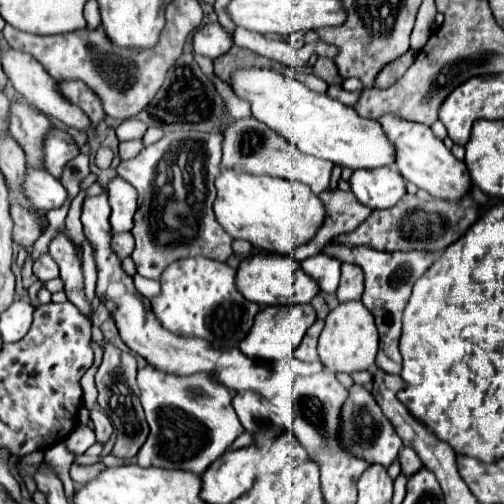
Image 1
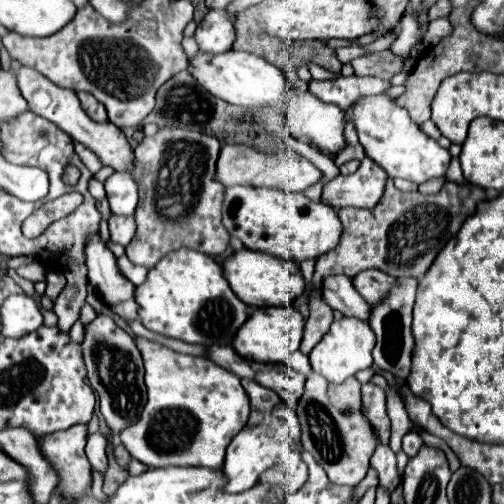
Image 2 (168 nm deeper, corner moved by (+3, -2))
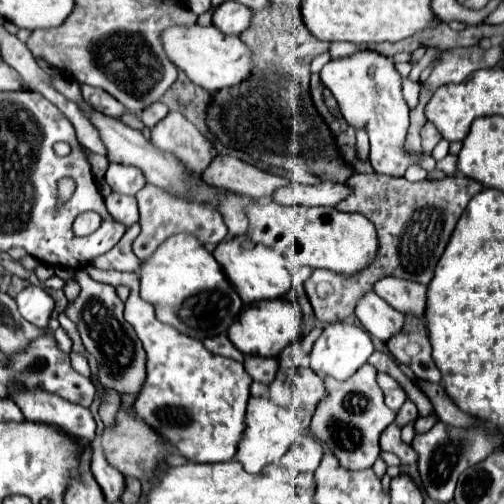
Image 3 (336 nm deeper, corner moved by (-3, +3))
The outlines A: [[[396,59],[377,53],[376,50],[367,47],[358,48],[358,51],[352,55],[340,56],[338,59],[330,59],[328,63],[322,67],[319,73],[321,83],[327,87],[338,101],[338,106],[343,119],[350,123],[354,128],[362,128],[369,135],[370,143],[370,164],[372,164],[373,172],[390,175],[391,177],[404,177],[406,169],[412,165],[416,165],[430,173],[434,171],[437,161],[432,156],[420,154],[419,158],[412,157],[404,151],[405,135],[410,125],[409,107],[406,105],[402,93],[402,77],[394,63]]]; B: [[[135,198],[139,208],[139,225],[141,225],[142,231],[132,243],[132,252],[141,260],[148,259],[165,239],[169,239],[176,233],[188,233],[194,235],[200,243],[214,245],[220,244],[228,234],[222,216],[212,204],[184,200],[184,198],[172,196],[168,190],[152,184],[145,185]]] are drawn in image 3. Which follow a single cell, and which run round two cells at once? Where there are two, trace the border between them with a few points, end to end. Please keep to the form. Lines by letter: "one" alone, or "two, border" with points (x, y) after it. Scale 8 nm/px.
A: one
B: one

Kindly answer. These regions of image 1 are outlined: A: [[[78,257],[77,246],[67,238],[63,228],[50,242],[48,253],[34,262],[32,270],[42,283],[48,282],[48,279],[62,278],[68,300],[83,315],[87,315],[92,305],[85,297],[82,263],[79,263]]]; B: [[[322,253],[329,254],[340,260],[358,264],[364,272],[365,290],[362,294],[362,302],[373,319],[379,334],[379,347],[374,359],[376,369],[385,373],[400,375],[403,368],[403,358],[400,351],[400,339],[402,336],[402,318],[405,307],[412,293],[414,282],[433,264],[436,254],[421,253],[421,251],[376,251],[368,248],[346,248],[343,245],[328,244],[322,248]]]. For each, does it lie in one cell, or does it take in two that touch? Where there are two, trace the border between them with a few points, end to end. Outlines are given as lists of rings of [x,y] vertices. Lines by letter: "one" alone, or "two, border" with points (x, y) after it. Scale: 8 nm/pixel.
A: two, border (48, 253), (58, 266), (60, 276)
B: one

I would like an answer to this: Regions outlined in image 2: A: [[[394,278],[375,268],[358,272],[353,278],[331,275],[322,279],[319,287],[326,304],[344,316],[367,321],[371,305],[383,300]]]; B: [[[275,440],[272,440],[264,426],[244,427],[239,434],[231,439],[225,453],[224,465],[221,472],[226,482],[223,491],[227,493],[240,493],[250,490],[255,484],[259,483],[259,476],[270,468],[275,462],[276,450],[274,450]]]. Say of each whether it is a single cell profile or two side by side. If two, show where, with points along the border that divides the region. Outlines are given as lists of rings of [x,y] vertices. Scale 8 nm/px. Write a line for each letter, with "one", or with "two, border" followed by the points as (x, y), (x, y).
A: two, border (352, 278), (350, 280), (355, 291), (370, 305)
B: one

